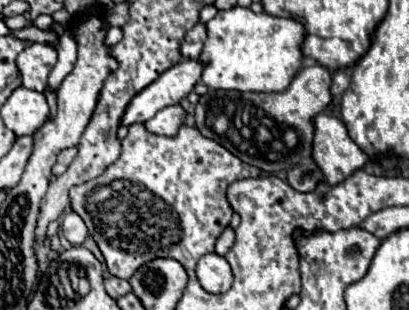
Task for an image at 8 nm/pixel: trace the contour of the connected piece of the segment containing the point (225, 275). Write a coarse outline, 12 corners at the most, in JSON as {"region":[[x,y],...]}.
{"region":[[203,255],[197,279],[209,293],[231,289],[233,273],[225,257]]}

